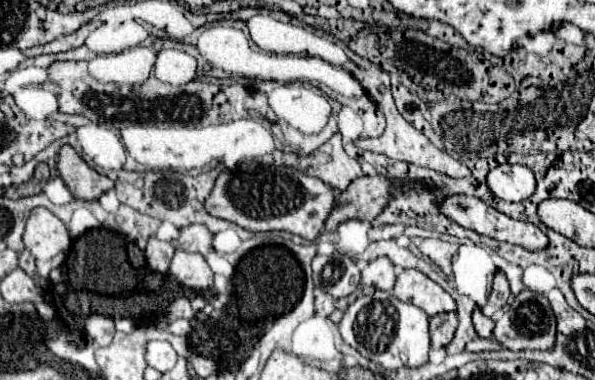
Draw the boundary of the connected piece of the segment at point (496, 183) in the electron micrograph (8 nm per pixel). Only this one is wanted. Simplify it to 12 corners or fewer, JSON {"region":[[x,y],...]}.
{"region":[[524,165],[492,169],[488,185],[504,201],[524,201],[536,179]]}

